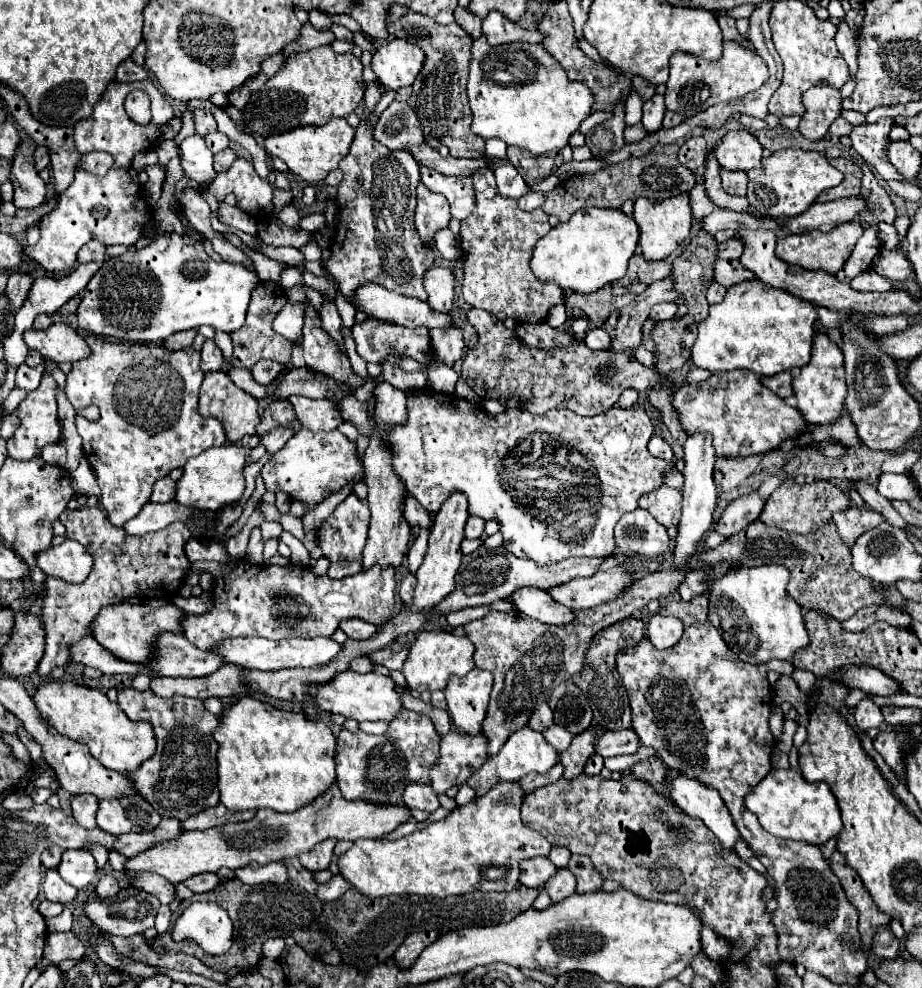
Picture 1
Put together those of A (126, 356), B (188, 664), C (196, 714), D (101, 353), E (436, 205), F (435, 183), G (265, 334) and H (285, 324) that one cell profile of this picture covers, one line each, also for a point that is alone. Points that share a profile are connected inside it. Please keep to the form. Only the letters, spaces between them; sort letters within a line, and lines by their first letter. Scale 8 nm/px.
A D
B
C
E
F
G
H

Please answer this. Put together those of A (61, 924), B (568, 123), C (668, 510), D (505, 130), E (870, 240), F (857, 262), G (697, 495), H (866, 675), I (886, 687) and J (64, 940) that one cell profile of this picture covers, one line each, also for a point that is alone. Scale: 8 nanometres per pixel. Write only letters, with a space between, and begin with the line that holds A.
A
B D
C
E F
G
H I
J

